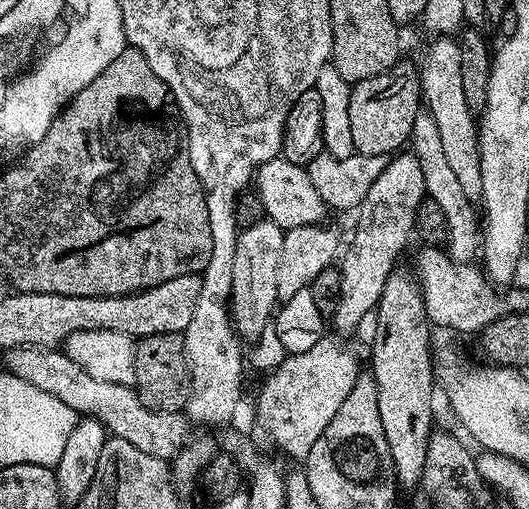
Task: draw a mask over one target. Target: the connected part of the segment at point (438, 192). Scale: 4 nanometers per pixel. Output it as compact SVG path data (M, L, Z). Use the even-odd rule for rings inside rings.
M419 111L416 115L416 123L410 132L409 144L412 146L414 157L420 163L420 169L424 171L427 197L431 197L439 205L440 211L444 211L444 219L448 223L448 235L444 246L446 253L454 262L473 262L480 249L480 213L475 202L470 201L468 195L464 195L463 189L460 188L460 182L448 164L448 158L440 140L440 127L436 127L436 119L432 119L430 113Z

